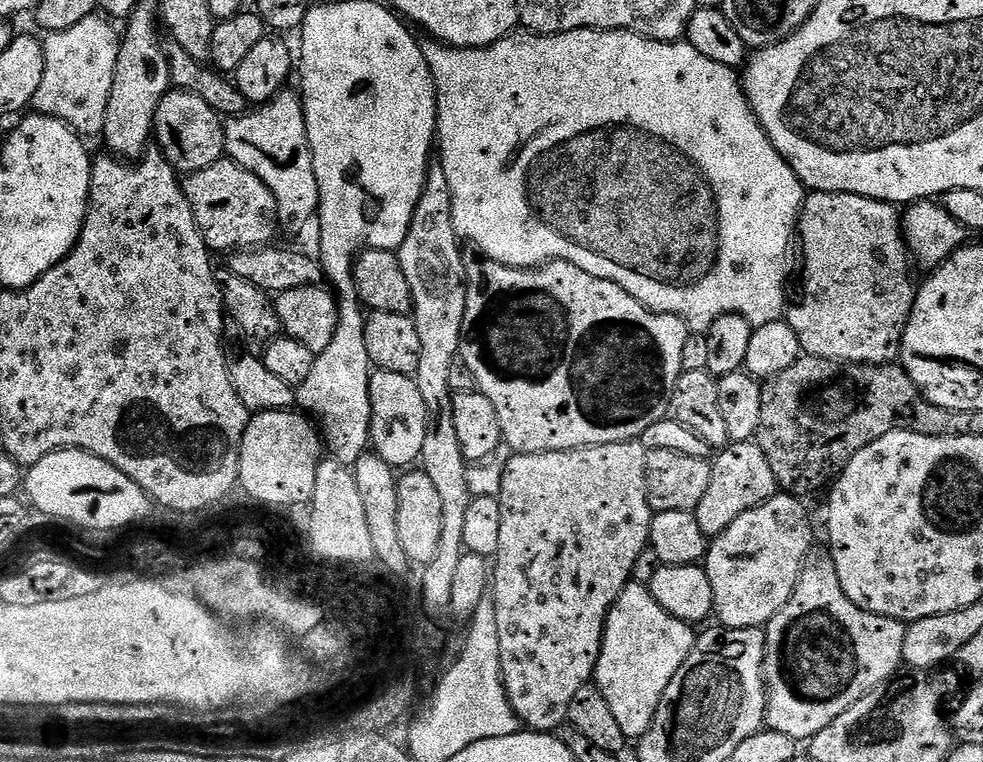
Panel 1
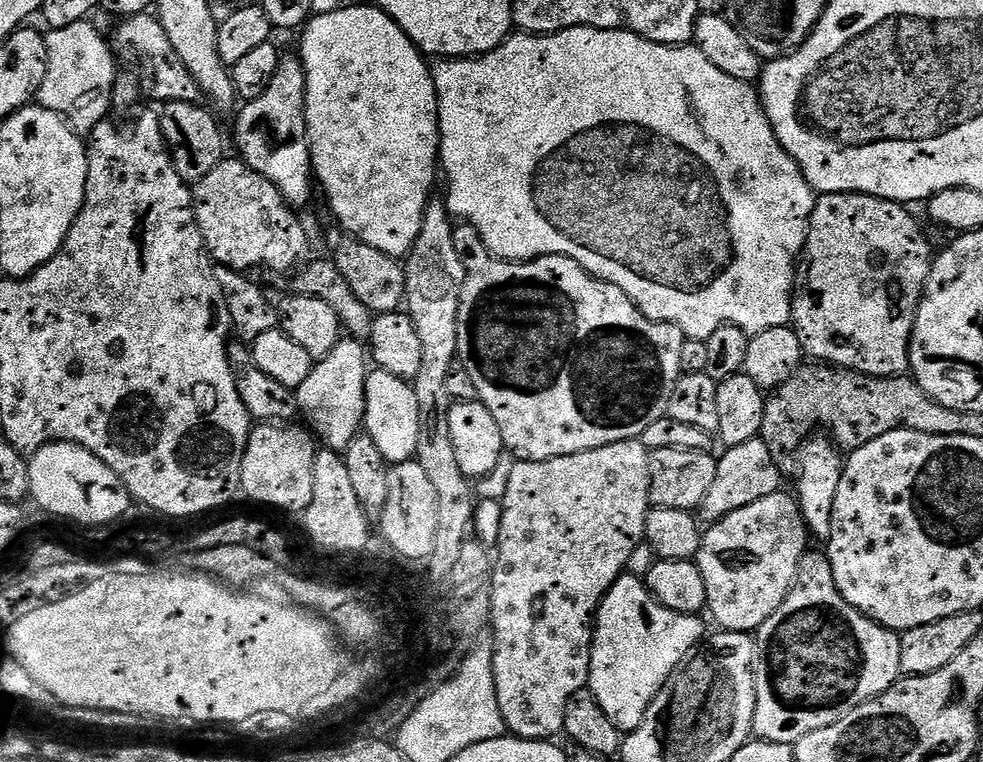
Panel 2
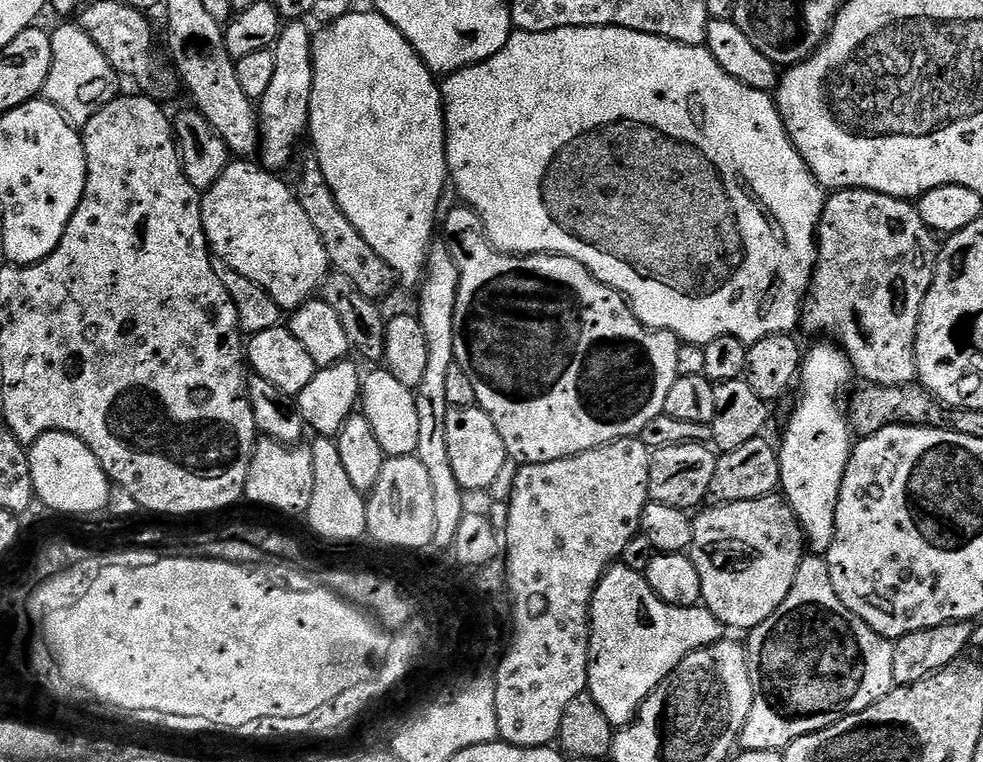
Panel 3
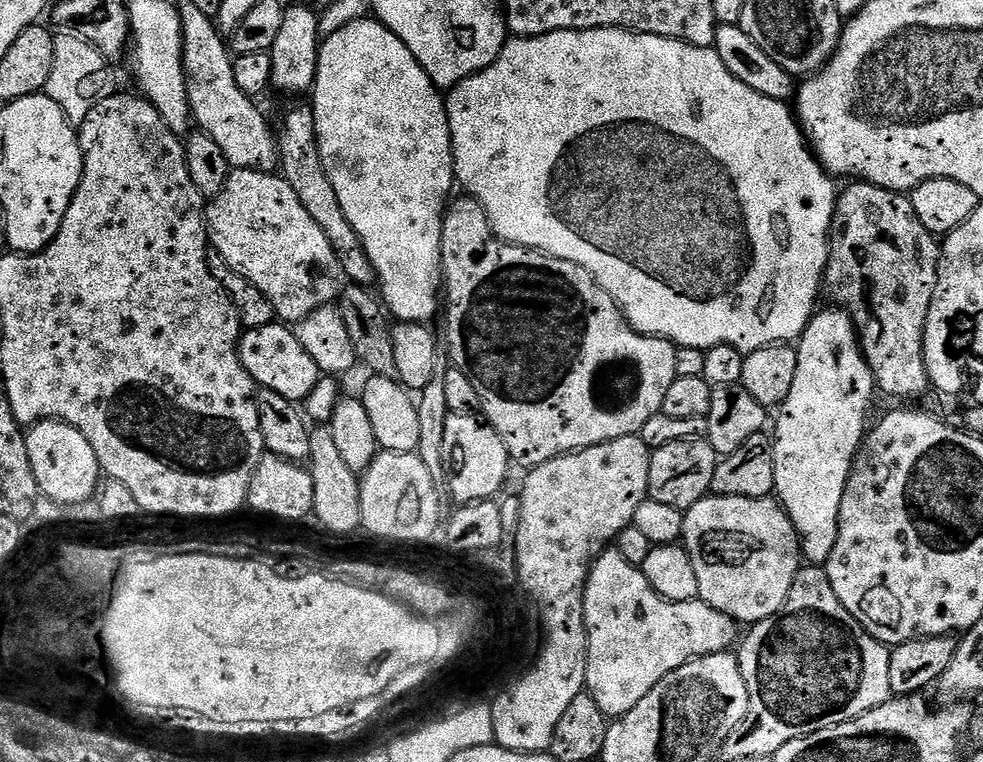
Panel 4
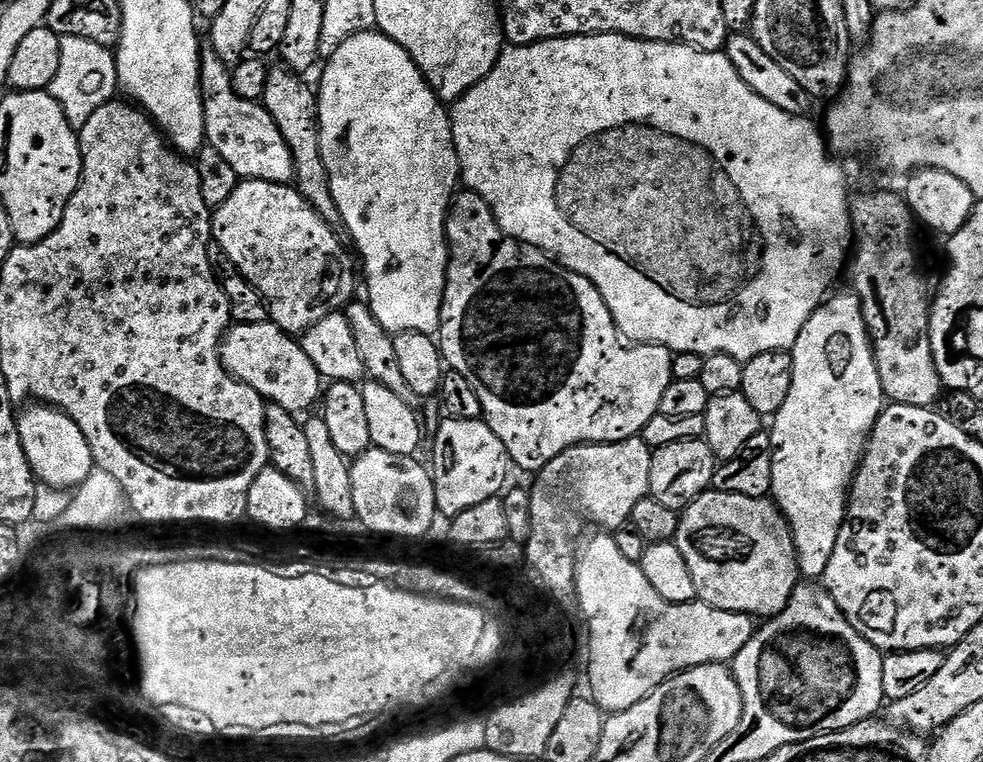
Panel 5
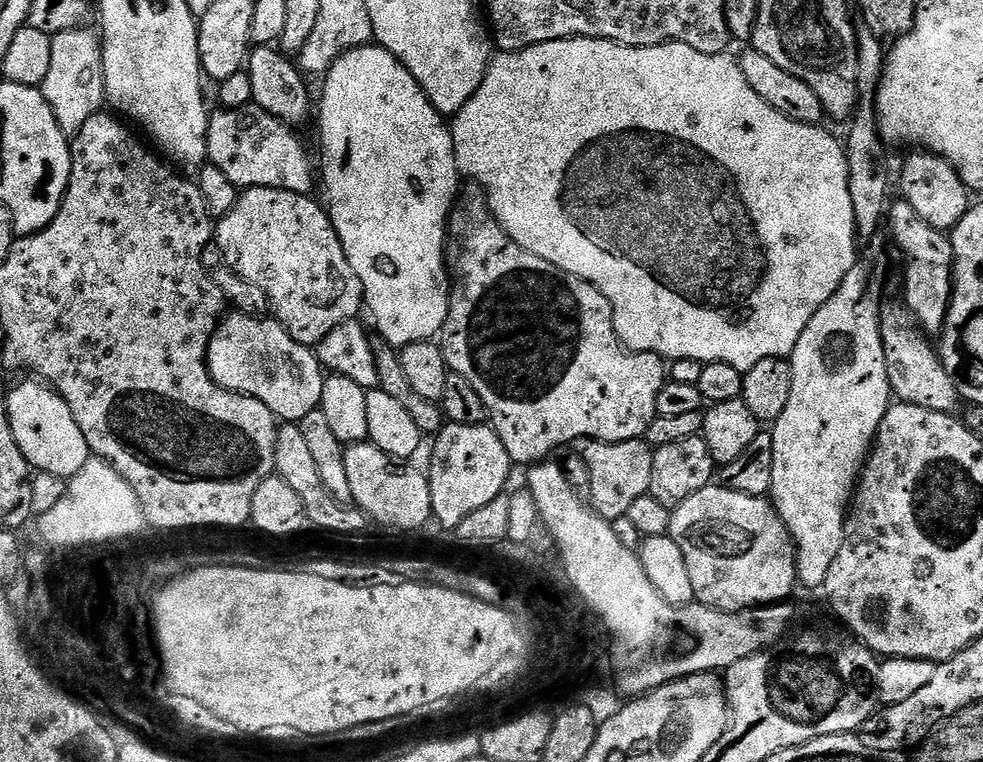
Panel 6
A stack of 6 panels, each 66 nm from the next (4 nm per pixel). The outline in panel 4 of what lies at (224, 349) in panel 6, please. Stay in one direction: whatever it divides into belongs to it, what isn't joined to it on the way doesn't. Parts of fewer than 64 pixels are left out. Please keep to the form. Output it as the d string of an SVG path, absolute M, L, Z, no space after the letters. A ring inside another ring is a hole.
M280 322L247 329L240 337L238 351L242 366L260 388L274 390L274 394L282 394L282 398L293 402L307 400L310 390L314 390L322 378L320 367L302 350L302 342L298 342L295 331Z

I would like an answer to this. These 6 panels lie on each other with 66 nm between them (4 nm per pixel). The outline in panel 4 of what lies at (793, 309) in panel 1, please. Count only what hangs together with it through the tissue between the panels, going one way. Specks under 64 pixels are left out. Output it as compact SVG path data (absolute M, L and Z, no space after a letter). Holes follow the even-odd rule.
M852 182L848 189L841 191L836 198L836 218L834 221L834 231L832 234L832 249L828 255L828 265L824 271L824 283L822 285L823 295L829 296L833 300L833 305L839 306L847 312L852 319L853 326L856 327L856 336L860 340L860 348L864 352L866 362L870 366L872 376L876 380L876 387L881 393L888 396L920 396L924 391L929 391L930 381L926 362L924 361L924 331L926 330L926 318L930 310L930 302L934 298L934 286L936 285L936 275L940 265L940 244L937 237L918 222L918 214L914 214L914 206L907 195L892 192L889 188L880 188L876 184L867 182Z

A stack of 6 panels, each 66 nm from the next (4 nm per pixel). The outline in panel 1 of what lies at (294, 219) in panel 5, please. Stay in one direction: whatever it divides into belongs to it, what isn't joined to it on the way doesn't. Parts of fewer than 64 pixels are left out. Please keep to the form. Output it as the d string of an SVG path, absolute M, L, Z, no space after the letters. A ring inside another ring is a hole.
M225 158L214 162L214 166L206 166L206 170L189 172L183 177L184 197L190 202L190 210L194 214L194 222L213 253L231 254L242 248L259 248L273 243L278 233L275 195L250 170L243 169L232 159Z

